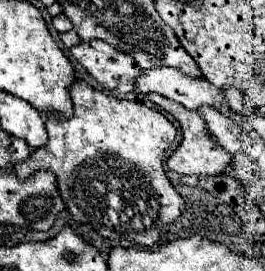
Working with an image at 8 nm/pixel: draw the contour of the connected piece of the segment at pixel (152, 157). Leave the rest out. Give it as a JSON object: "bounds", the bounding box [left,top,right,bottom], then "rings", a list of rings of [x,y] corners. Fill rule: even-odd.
{"bounds":[16,81,186,247],"rings":[[[74,81],[70,97],[74,103],[74,117],[72,119],[58,119],[56,115],[48,117],[48,143],[46,147],[32,151],[32,155],[16,167],[18,179],[22,181],[34,175],[34,171],[48,169],[56,173],[60,197],[76,223],[92,227],[104,239],[112,241],[124,239],[140,247],[154,245],[160,233],[186,211],[184,199],[172,187],[162,167],[164,151],[172,145],[176,137],[176,127],[160,111],[150,109],[138,101],[108,97],[102,91],[88,87],[84,81]]]}

